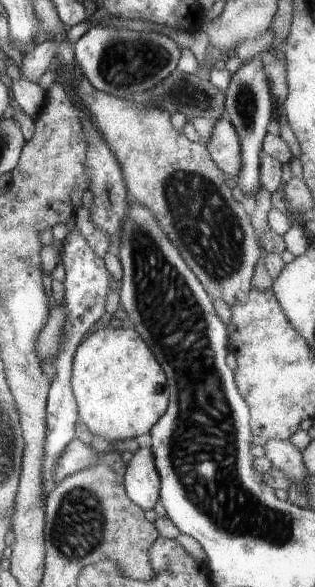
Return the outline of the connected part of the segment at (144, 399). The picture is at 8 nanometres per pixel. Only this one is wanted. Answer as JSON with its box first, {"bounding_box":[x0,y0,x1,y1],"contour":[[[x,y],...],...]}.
{"bounding_box":[69,326,169,442],"contour":[[[108,326],[81,341],[73,355],[69,380],[77,405],[78,419],[82,420],[92,435],[98,435],[108,442],[148,434],[158,418],[162,417],[169,400],[165,373],[149,347],[132,327],[114,329]]]}

